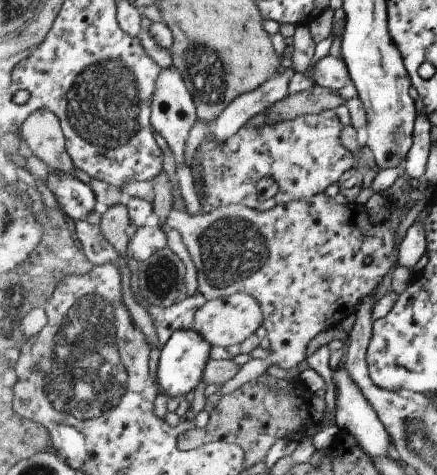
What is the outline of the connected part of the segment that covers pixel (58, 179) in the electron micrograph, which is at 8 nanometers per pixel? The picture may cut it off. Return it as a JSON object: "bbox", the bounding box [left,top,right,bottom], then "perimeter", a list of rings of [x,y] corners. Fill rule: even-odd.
{"bbox":[47,173,96,221],"perimeter":[[[51,173],[47,187],[54,193],[58,207],[73,221],[83,221],[95,209],[96,196],[90,185],[71,175]]]}

